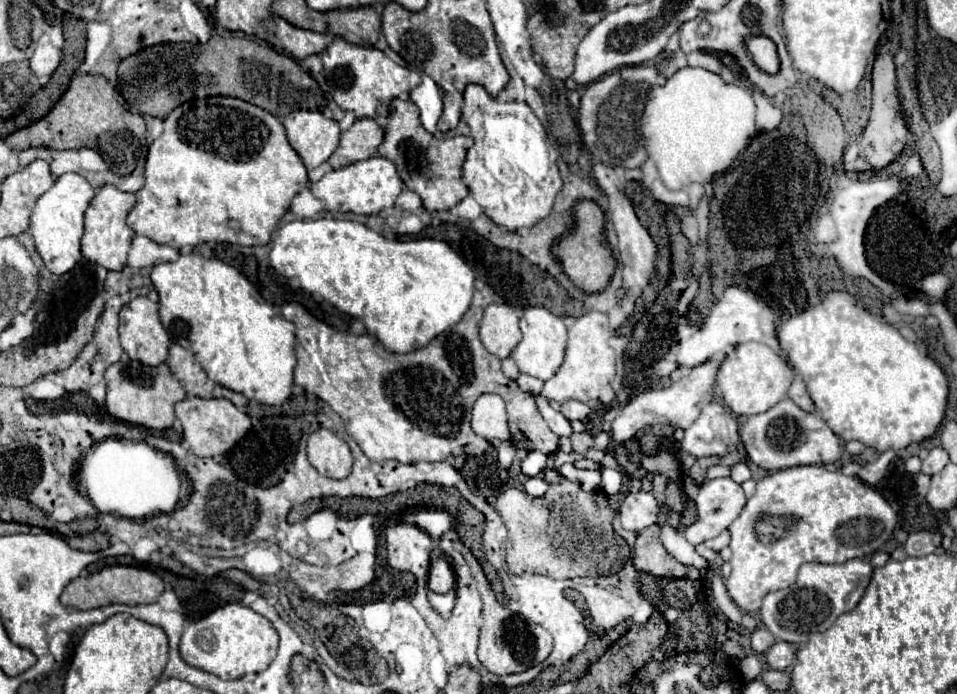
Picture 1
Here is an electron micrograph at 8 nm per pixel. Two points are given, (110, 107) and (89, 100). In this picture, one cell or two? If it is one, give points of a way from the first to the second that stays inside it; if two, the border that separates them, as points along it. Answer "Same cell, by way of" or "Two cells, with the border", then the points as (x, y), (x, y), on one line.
Same cell, by way of (100, 107)

